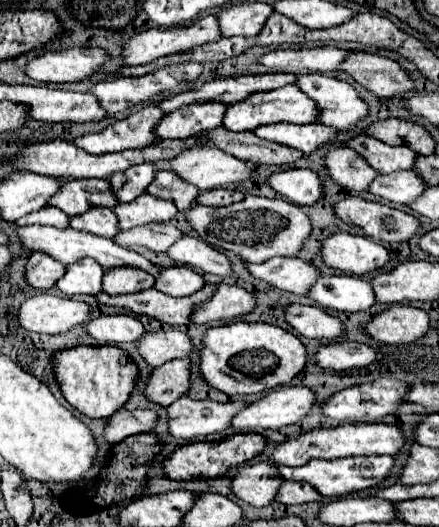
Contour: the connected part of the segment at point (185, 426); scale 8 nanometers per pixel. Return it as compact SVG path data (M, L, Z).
M187 396L175 400L169 410L169 432L175 438L183 440L199 440L207 434L221 432L229 428L227 420L217 416L215 402L207 400L191 400Z

